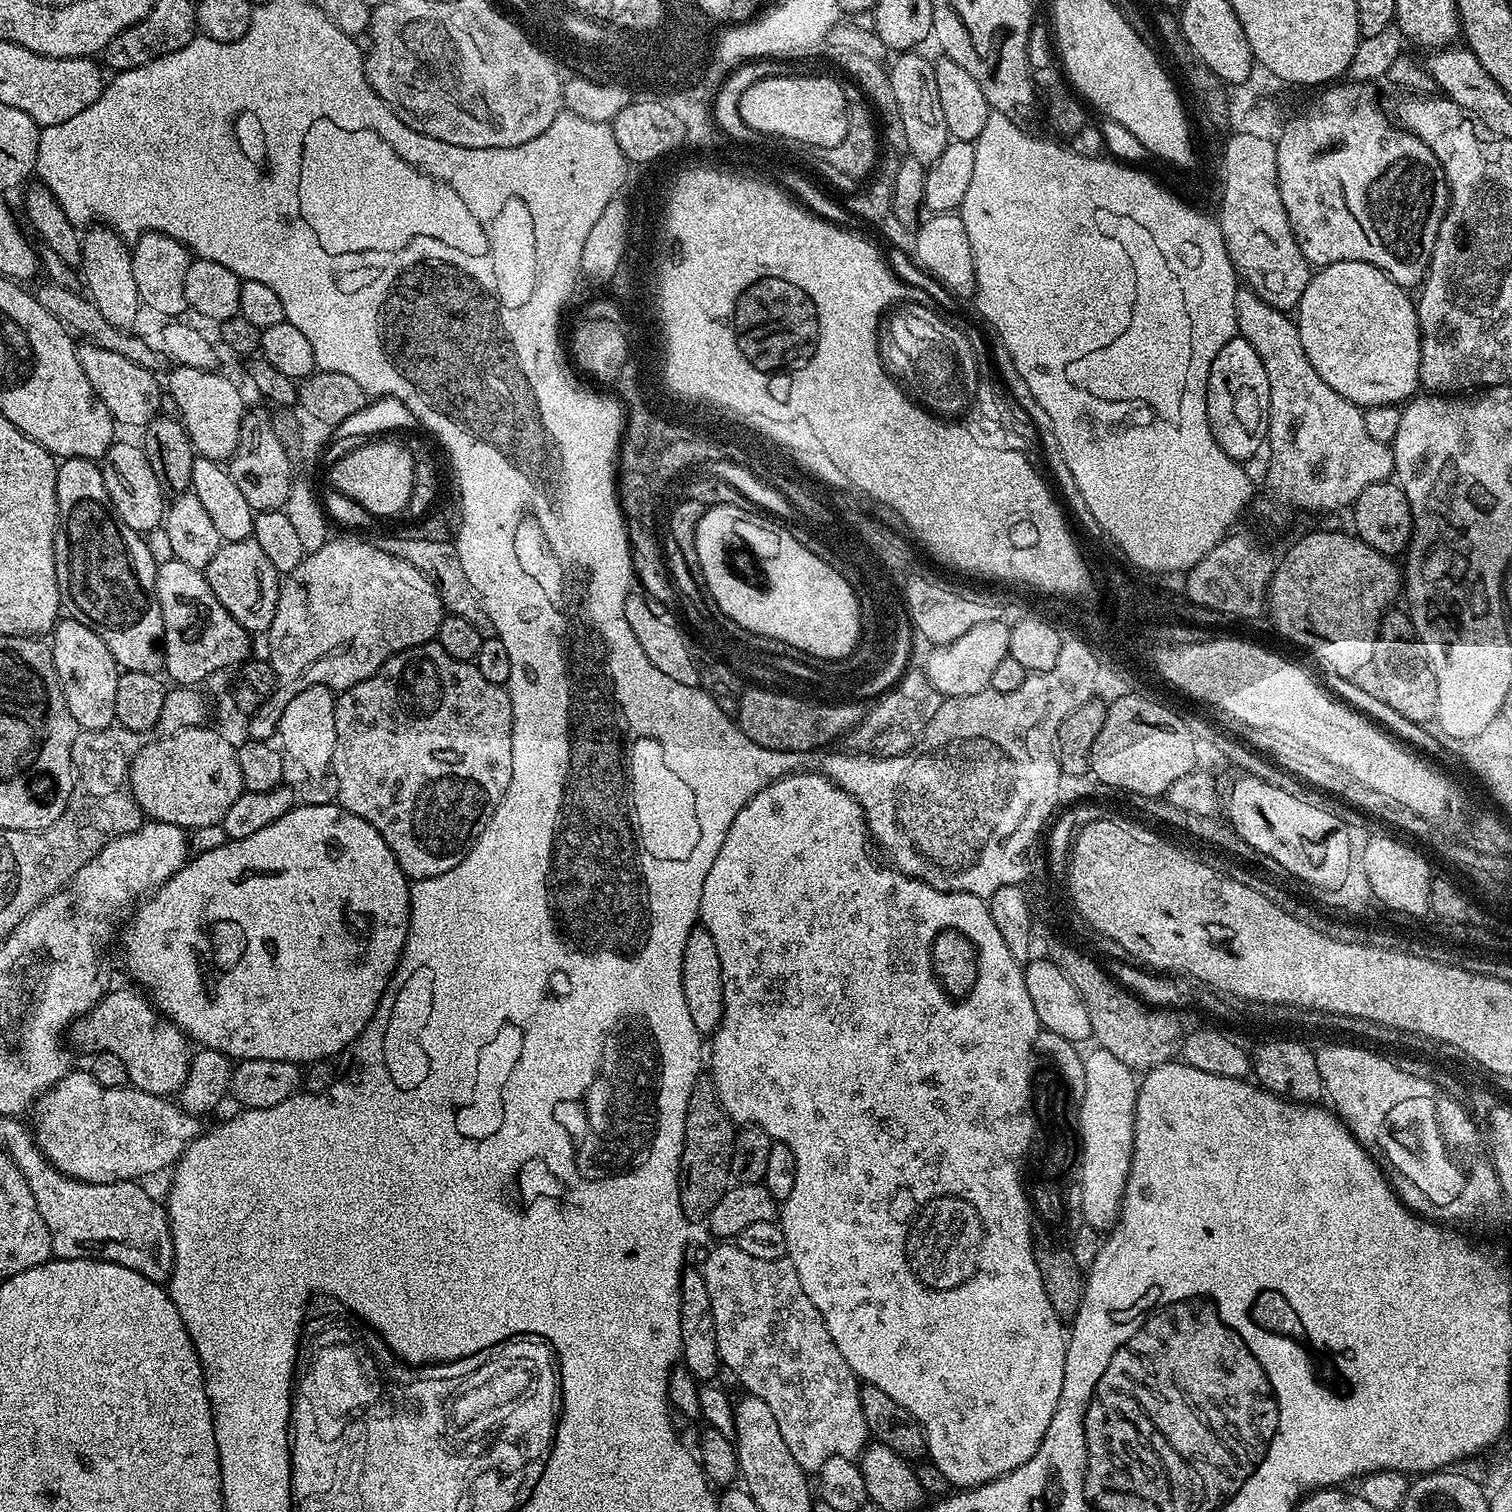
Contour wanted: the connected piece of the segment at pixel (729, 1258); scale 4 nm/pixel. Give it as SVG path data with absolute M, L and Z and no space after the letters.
M732 1242L717 1244L720 1245L705 1258L702 1273L713 1304L714 1326L717 1327L719 1363L723 1367L734 1370L739 1387L741 1389L744 1387L743 1391L747 1395L762 1398L762 1402L766 1402L766 1406L770 1406L771 1412L774 1413L774 1419L778 1421L778 1430L782 1430L782 1438L786 1438L786 1446L790 1446L790 1454L794 1454L794 1462L798 1462L798 1466L802 1466L804 1473L819 1473L822 1462L826 1462L826 1458L841 1456L842 1458L856 1460L870 1440L870 1433L866 1426L866 1418L862 1414L862 1402L860 1401L862 1384L850 1370L846 1358L842 1358L842 1350L838 1350L838 1346L834 1346L834 1338L830 1338L830 1330L826 1330L826 1322L822 1318L822 1314L818 1314L814 1302L810 1302L810 1298L806 1298L806 1290L802 1290L802 1284L798 1280L798 1274L795 1272L794 1266L787 1258L771 1260L770 1262L766 1262L762 1258L754 1258L752 1255L746 1254L746 1250L737 1248L735 1243Z

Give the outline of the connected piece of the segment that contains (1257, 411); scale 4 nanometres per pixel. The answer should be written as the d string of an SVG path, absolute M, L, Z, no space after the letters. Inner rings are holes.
M1239 334L1233 336L1214 358L1206 386L1206 414L1212 436L1222 450L1234 460L1248 462L1268 439L1268 411L1270 410L1270 382L1266 378L1266 366Z

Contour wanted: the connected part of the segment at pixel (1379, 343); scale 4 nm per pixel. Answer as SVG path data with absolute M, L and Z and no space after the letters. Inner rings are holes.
M1353 260L1323 265L1302 294L1300 317L1297 315L1294 323L1300 329L1302 350L1306 350L1310 366L1318 370L1322 382L1326 382L1330 390L1342 394L1342 398L1361 410L1383 404L1399 405L1407 401L1420 384L1420 323L1413 297L1408 296L1411 295L1382 270Z

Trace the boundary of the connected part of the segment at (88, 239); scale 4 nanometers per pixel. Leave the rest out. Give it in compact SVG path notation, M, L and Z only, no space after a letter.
M92 226L83 233L80 246L82 254L82 284L92 304L98 306L98 314L110 322L110 326L131 329L136 315L142 312L138 285L134 283L134 266L129 245L120 239L119 234L107 226Z

